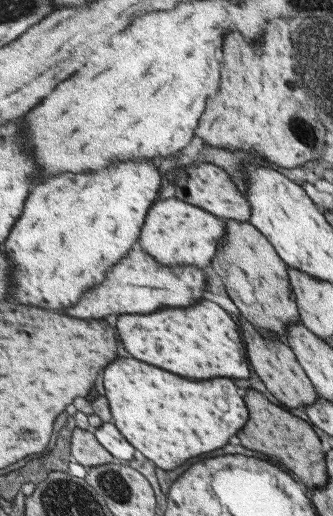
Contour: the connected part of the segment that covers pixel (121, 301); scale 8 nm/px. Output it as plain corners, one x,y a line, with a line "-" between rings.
132,250
122,264
110,270
106,282
86,294
86,298
68,310
76,318
104,318
110,314
150,314
160,306
192,306
204,298
206,274
196,266
162,266
150,254

